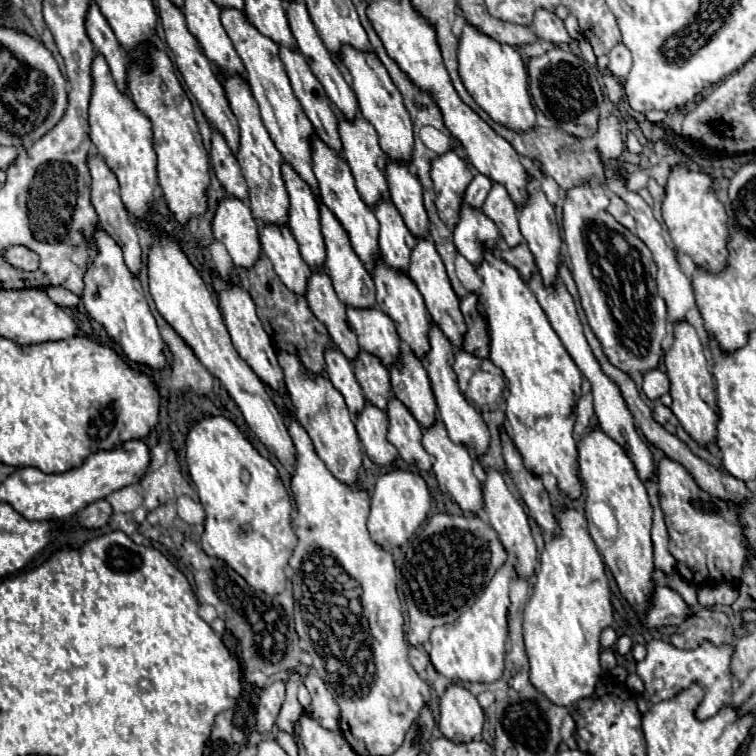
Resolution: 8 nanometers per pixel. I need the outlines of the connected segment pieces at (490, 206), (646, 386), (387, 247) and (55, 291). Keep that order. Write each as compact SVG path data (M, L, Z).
M502 184L492 186L492 190L482 206L482 212L490 220L494 220L494 224L498 226L502 238L506 240L506 244L510 248L518 246L524 240L520 234L520 228L518 228L518 208Z
M658 368L654 370L648 370L644 374L644 382L642 382L642 390L644 394L648 396L648 400L660 400L660 396L668 394L670 390L670 382L668 382L668 376L664 372L660 372Z
M380 198L374 206L374 214L380 222L380 252L384 260L398 270L406 270L410 264L410 252L416 244L416 236L408 232L408 226L404 224L400 212L392 208L392 202L388 198Z
M48 286L46 294L50 296L52 302L56 302L62 308L72 308L72 306L76 306L80 302L80 298L76 294L72 294L72 292L68 292L64 286Z

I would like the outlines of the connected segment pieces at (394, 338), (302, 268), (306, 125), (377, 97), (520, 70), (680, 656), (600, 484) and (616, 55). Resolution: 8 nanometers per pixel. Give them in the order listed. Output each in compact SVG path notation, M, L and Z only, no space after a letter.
M346 308L348 322L358 336L360 348L376 354L382 364L390 366L400 354L400 338L394 322L380 308Z
M262 224L258 236L260 236L262 250L270 258L278 278L292 292L304 294L310 268L308 264L304 264L290 228L284 224Z
M222 8L220 10L220 18L222 18L222 26L226 30L226 34L230 36L238 56L242 58L242 64L246 68L246 80L252 88L252 94L260 106L260 116L262 122L268 130L268 134L272 136L272 142L276 144L276 148L282 152L284 160L288 164L294 166L294 170L310 184L310 188L314 190L316 198L318 198L318 182L312 174L312 166L310 166L310 136L312 136L312 124L308 120L308 116L304 114L298 98L292 92L290 80L284 72L284 64L278 58L278 44L274 40L270 40L268 36L264 36L242 10L236 8Z
M342 46L340 50L340 60L346 66L346 70L352 76L352 90L358 98L358 108L360 114L376 128L380 148L392 158L392 160L410 160L412 156L412 144L414 144L414 134L412 134L412 120L408 110L404 108L402 96L394 82L390 80L384 64L378 60L374 52L364 52L352 46Z
M466 22L458 40L458 72L468 94L494 122L500 122L512 130L528 130L534 126L534 110L528 94L528 72L516 48L484 36L476 26Z
M652 640L646 644L646 648L648 648L648 654L642 662L638 662L636 672L646 686L644 698L648 702L655 704L662 700L668 700L674 694L688 688L694 680L698 680L706 688L705 698L700 704L700 708L696 709L696 717L699 720L710 718L712 714L716 714L722 706L726 706L732 700L732 678L728 672L732 644L714 646L714 644L704 642L696 650L678 650L668 642Z
M590 428L588 436L578 442L578 464L580 464L580 478L586 488L586 502L606 502L614 518L618 522L618 532L614 538L604 538L596 524L590 524L590 534L596 542L598 552L604 558L604 564L610 568L612 576L616 578L616 584L622 592L622 596L636 608L646 610L648 598L652 594L654 582L652 582L652 570L654 570L654 558L652 558L652 540L650 540L650 528L652 528L652 506L648 502L646 488L636 472L636 466L632 460L628 460L628 454L616 440L612 440L604 430Z
M620 42L620 44L616 44L614 48L612 48L612 52L610 52L610 66L608 66L608 70L614 74L614 76L620 76L620 78L624 78L628 72L630 72L630 66L632 66L632 54L628 52L628 48Z

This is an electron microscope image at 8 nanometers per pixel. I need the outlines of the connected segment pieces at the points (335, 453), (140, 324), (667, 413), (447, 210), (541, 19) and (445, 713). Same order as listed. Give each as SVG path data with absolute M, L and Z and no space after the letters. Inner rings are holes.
M280 350L276 354L278 354L278 362L284 370L284 384L292 398L296 418L300 420L300 424L312 438L316 454L324 460L328 470L338 480L342 480L346 484L354 484L358 480L360 468L362 468L362 450L360 450L358 434L354 430L352 416L344 404L344 398L340 396L340 392L336 392L336 388L332 386L332 382L326 376L308 372L304 368L304 364L300 364L298 356L292 356L290 352L280 352ZM322 406L328 406L328 410L322 412Z
M100 228L94 232L92 240L98 248L98 254L94 258L94 264L90 264L84 274L84 294L82 294L84 308L96 322L100 322L106 328L106 332L116 342L120 342L124 354L132 362L148 364L150 368L162 368L166 364L166 356L162 354L164 342L160 338L160 332L148 308L148 302L144 294L138 290L134 274L124 264L122 248Z
M656 402L656 408L652 410L652 416L654 416L654 420L656 420L658 424L664 424L664 422L674 420L672 410L670 410L670 408L666 408L666 406L664 406L664 404L660 404L660 402Z
M446 152L444 156L438 156L432 162L432 182L436 192L434 204L438 216L450 230L454 230L464 190L472 182L468 162L462 160L456 152Z
M538 8L534 12L532 30L536 32L536 36L540 40L546 40L546 42L554 42L554 44L568 44L570 42L564 22L554 12L544 10L544 8Z
M450 684L440 696L440 732L452 742L472 742L482 734L484 712L476 696L460 684Z

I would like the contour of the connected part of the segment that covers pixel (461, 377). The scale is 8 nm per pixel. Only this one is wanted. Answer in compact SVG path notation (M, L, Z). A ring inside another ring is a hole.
M456 350L456 362L454 362L454 372L458 376L458 382L460 382L460 390L466 394L468 390L468 380L472 378L472 374L480 368L480 358L464 352L464 350Z

